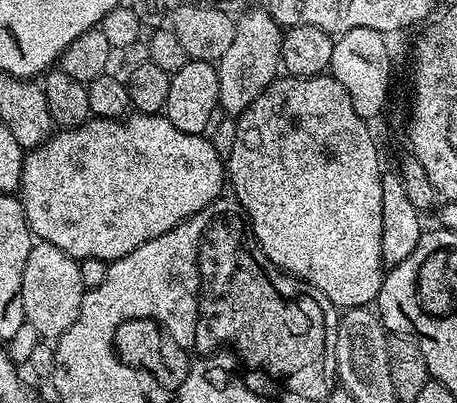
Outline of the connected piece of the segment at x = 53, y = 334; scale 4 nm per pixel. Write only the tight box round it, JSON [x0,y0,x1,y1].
[20,240,85,342]

